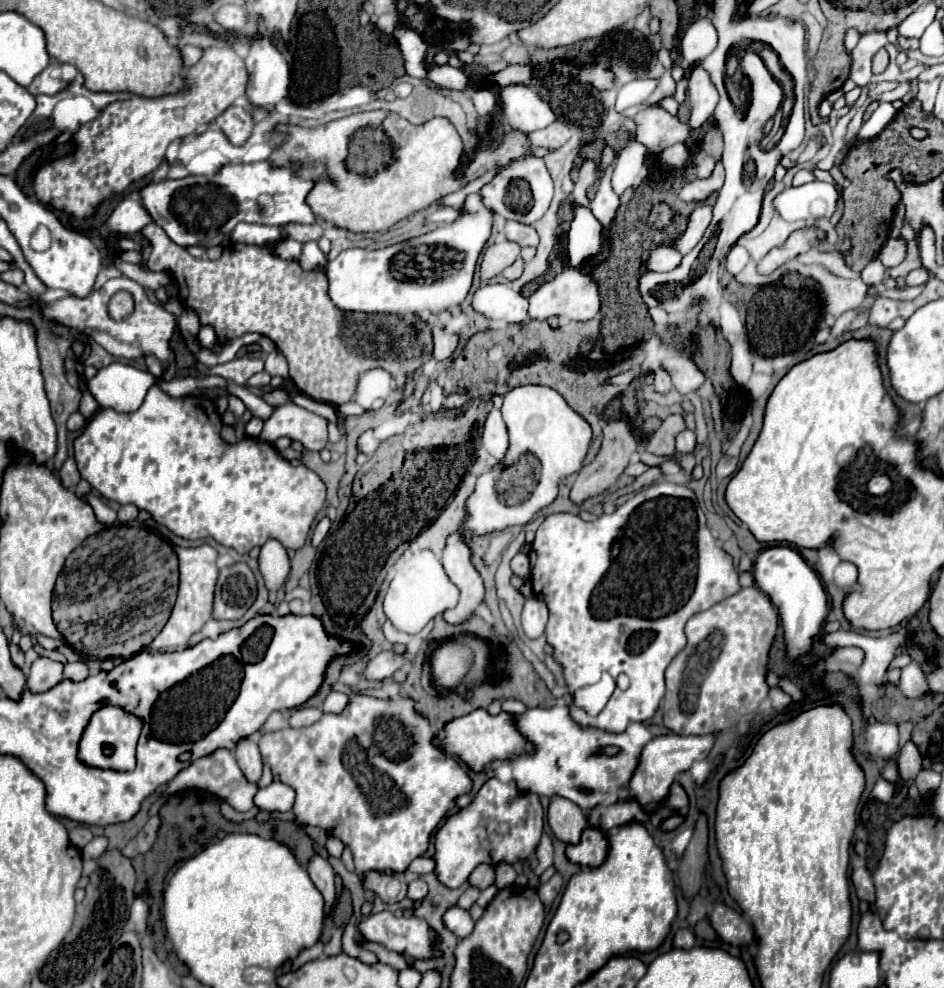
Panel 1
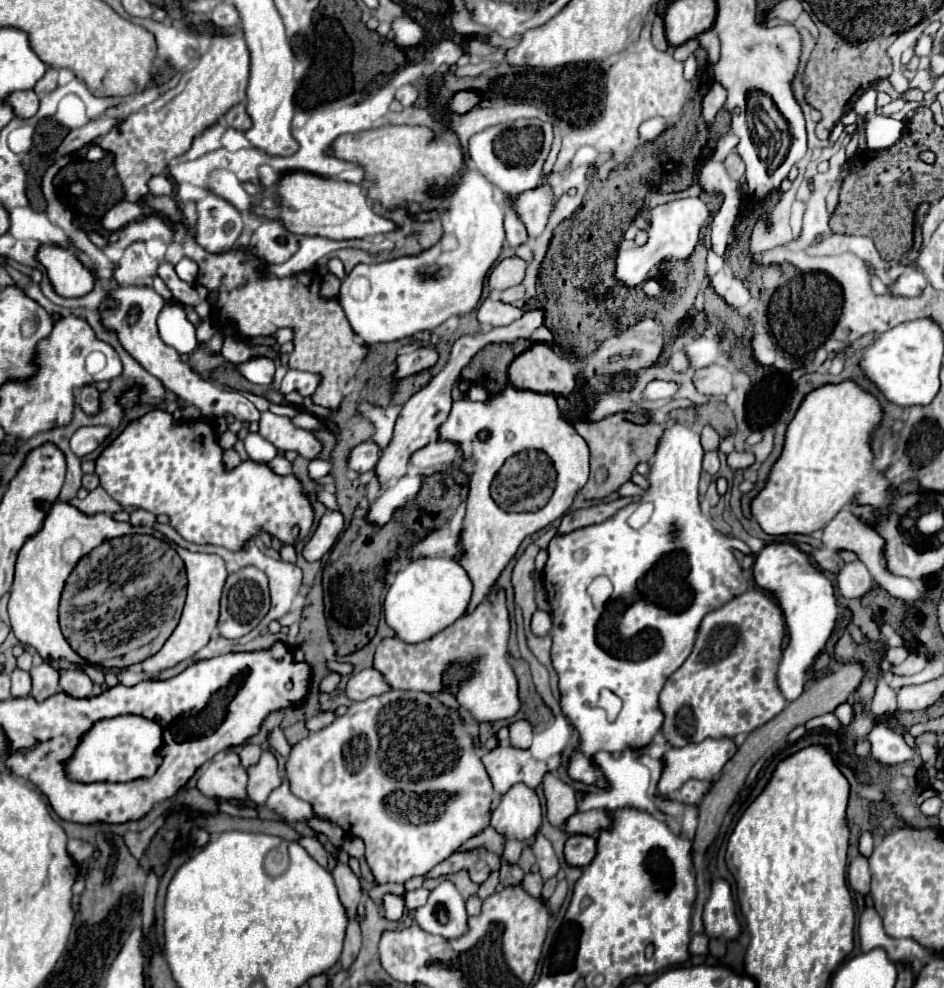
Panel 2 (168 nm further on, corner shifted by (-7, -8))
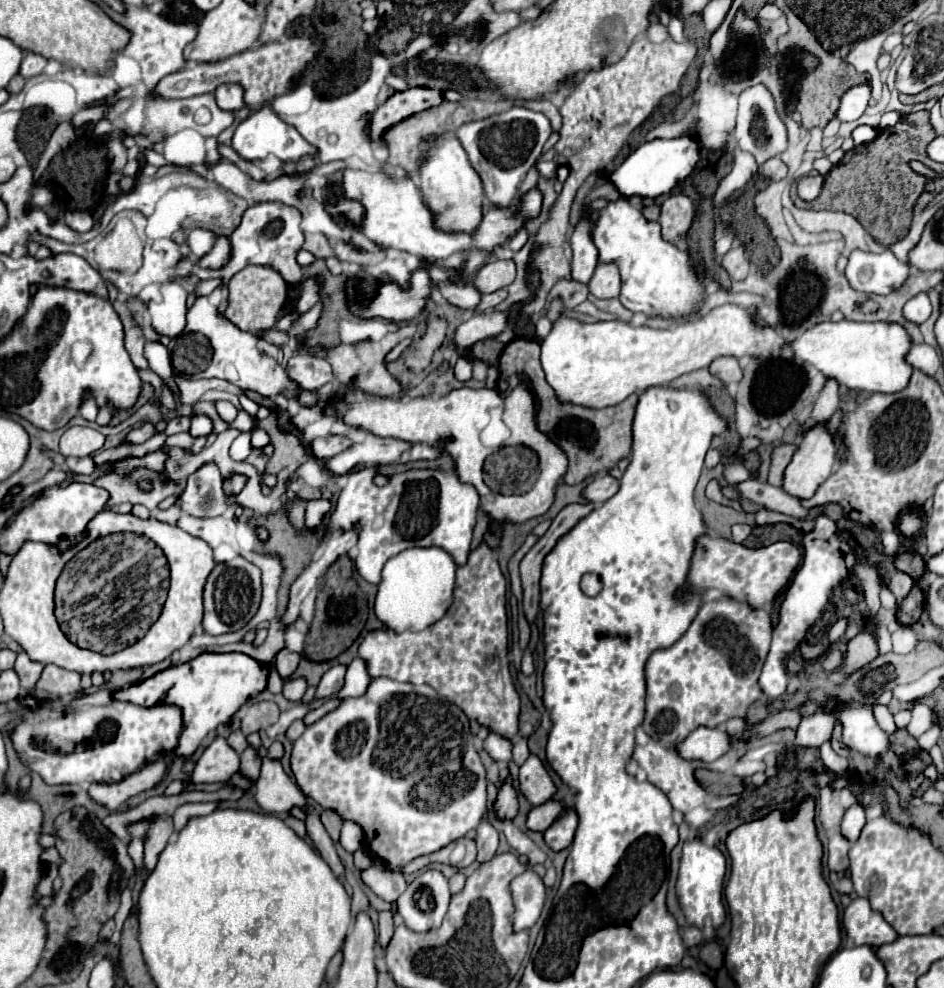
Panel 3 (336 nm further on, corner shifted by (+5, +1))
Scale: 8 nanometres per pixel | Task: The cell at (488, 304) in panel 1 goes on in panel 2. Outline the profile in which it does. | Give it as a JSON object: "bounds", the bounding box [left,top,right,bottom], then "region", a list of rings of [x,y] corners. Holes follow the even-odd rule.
{"bounds":[477,299,523,327],"region":[[[485,299],[479,309],[477,309],[477,319],[481,325],[493,325],[493,327],[503,327],[513,323],[515,319],[523,317],[523,309],[511,305],[511,303],[503,303],[503,301],[493,301],[493,299]]]}

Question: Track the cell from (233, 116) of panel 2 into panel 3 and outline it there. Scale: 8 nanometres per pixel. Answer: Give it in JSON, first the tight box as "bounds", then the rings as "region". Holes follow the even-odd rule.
{"bounds":[215,84,245,112],"region":[[[221,84],[215,90],[215,98],[219,108],[223,110],[231,110],[231,112],[239,112],[245,102],[243,102],[243,88],[239,84]]]}

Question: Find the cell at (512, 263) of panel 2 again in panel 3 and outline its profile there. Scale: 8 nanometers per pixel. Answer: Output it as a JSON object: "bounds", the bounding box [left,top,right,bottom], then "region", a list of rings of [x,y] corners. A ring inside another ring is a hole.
{"bounds":[473,260,515,294],"region":[[[495,260],[495,262],[485,264],[477,272],[477,276],[473,280],[473,286],[481,294],[491,294],[491,292],[497,292],[497,290],[509,286],[513,280],[515,280],[513,260]]]}

